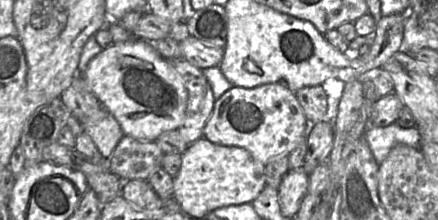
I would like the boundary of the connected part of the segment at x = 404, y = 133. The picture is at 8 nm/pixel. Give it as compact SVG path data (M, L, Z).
M395 122L386 127L369 125L364 138L377 164L380 165L397 144L406 144L413 148L419 147L420 133L417 127L403 128Z

